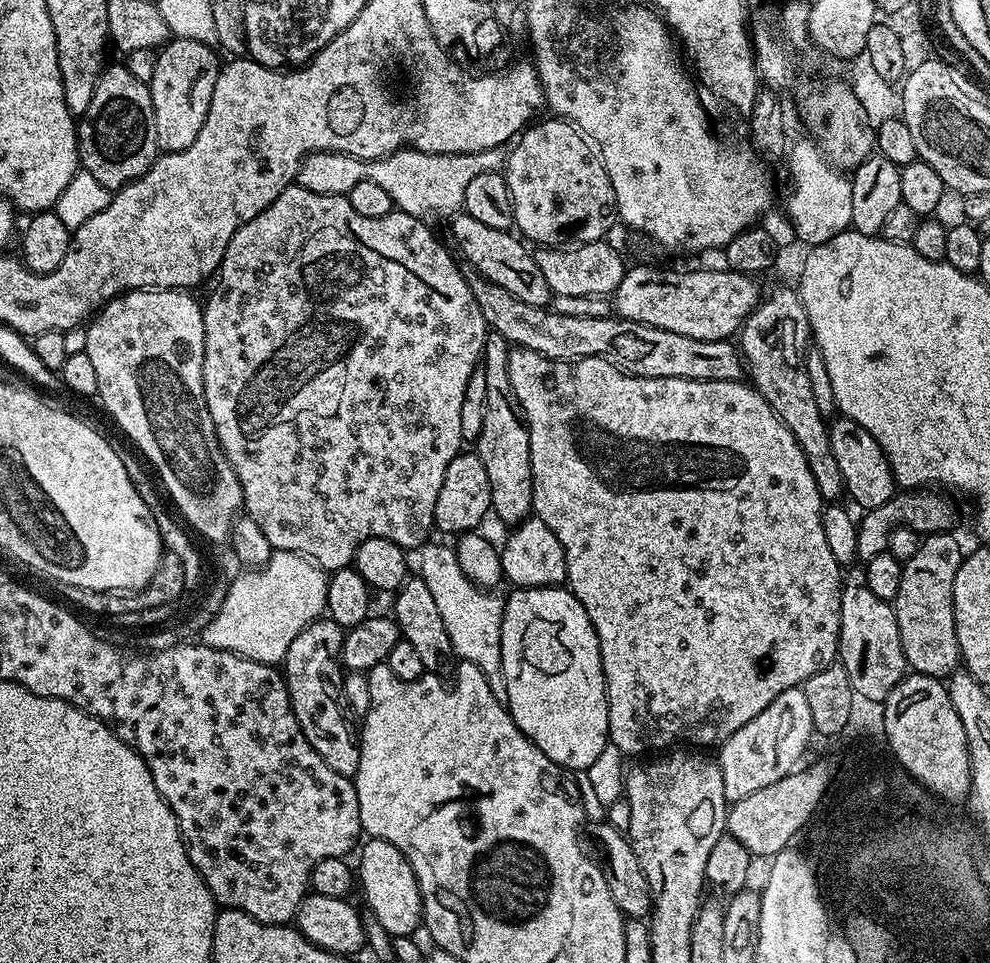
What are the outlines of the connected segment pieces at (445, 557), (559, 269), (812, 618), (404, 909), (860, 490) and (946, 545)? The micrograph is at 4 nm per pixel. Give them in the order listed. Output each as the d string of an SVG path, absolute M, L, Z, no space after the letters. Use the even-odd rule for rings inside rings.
M429 542L419 549L419 579L426 582L426 590L430 590L438 610L442 614L442 622L446 625L446 634L450 634L452 651L460 660L469 660L486 674L490 682L490 690L494 690L494 698L506 701L506 682L502 674L502 618L504 617L504 600L496 597L492 590L485 590L466 574L462 574L462 566L458 566L458 558L451 547Z
M607 239L595 240L589 244L578 244L562 248L541 247L535 253L538 266L546 278L546 286L550 286L553 297L557 296L590 296L608 298L615 293L622 282L626 271L626 263L620 252Z
M513 347L513 348L512 348L512 349L511 349L511 351L509 351L509 354L508 354L508 369L509 369L509 370L510 370L510 386L514 386L514 394L515 394L515 395L516 395L516 402L517 402L517 405L518 405L518 407L519 407L519 409L520 409L520 411L521 411L521 413L522 413L522 415L523 415L523 418L524 418L524 422L525 422L525 424L527 424L527 425L528 425L528 437L529 437L529 438L530 438L530 466L531 466L531 467L532 467L532 512L533 512L533 513L535 513L535 515L537 515L537 516L539 516L539 518L540 518L540 520L541 520L541 521L542 521L542 522L546 522L546 526L550 526L550 530L554 530L554 534L558 534L558 542L562 542L562 550L563 550L563 551L564 551L564 553L565 553L565 554L566 554L566 574L567 574L567 575L568 575L568 579L567 579L567 581L566 581L566 584L567 584L567 587L568 587L568 588L569 588L569 589L570 589L570 591L571 591L571 592L573 592L573 594L574 594L574 595L575 595L575 596L576 596L576 597L577 597L577 598L578 598L578 602L582 602L582 606L583 606L583 607L584 607L584 609L585 609L585 610L586 610L586 614L587 614L587 615L588 615L588 617L589 617L589 618L590 618L590 622L591 622L591 623L592 623L592 625L593 625L593 626L594 626L594 630L595 630L595 631L596 631L596 633L597 633L597 634L598 634L598 642L599 642L599 643L600 643L600 657L601 657L601 658L602 658L602 670L603 670L603 671L604 671L604 686L605 686L605 688L607 688L607 690L608 690L608 739L609 739L609 741L610 741L610 742L611 742L611 744L613 744L613 745L614 745L614 746L618 746L618 750L619 750L619 751L620 751L620 752L622 752L622 753L624 753L624 755L625 755L625 757L628 757L628 758L632 758L632 756L636 756L636 755L638 755L638 754L639 754L639 752L652 752L652 751L654 751L654 750L655 750L655 748L664 748L664 749L660 749L660 750L668 750L668 749L671 749L671 748L672 748L672 747L673 747L673 746L695 746L695 747L696 747L696 748L697 748L697 749L700 749L700 750L708 750L708 749L704 749L704 748L712 748L712 747L713 747L713 748L712 748L712 749L715 749L715 748L716 748L716 747L717 747L717 746L719 746L719 745L721 745L721 744L723 744L723 743L724 743L724 741L726 741L726 740L728 740L728 739L729 739L729 738L730 738L730 734L734 734L734 730L742 730L742 726L746 726L746 722L750 722L750 718L758 718L758 714L762 714L762 710L766 710L766 706L770 706L770 702L774 702L774 698L778 698L778 694L782 694L782 690L790 690L790 689L791 689L791 688L799 688L799 687L801 687L801 686L802 686L802 685L803 685L803 684L804 684L804 683L805 683L805 682L806 682L806 681L808 681L808 680L809 680L809 678L810 678L810 677L811 677L811 676L813 676L813 675L814 675L814 674L818 674L818 670L826 670L826 666L830 666L830 665L831 665L831 664L832 664L832 663L834 663L834 661L835 661L835 660L836 660L836 659L837 659L837 656L838 656L838 649L839 649L839 646L840 646L840 590L841 590L841 587L842 587L842 579L841 579L841 580L840 580L840 572L842 572L842 566L841 566L841 564L839 564L839 563L838 563L838 561L836 561L836 559L835 559L835 558L834 558L834 554L830 554L830 545L829 545L829 544L827 544L827 542L826 542L826 533L825 533L825 532L824 532L824 531L822 531L822 514L823 514L823 513L824 513L824 509L825 509L825 507L826 507L826 504L825 504L825 501L823 501L823 500L821 500L821 499L820 499L820 491L819 491L819 490L818 490L818 486L817 486L817 485L816 485L816 483L815 483L815 482L814 482L814 474L810 474L810 466L808 466L808 465L807 465L807 464L806 464L806 454L802 454L802 446L798 446L798 442L797 442L797 441L796 441L796 439L795 439L795 438L794 438L794 434L790 434L790 430L789 430L789 429L788 429L788 428L787 428L787 426L786 426L786 425L784 425L784 424L783 424L783 423L782 423L782 421L780 421L780 419L779 419L779 418L778 418L778 414L774 414L774 410L773 410L773 409L772 409L772 408L771 408L771 406L770 406L770 405L769 405L769 404L768 404L768 403L767 403L767 402L766 402L766 398L762 398L762 394L758 394L758 393L757 393L757 392L756 392L756 390L755 390L755 388L753 388L753 387L752 387L752 385L751 385L751 383L748 383L748 382L741 382L741 381L740 381L740 380L687 380L687 379L686 379L686 378L642 378L642 377L641 377L641 376L631 376L631 374L630 374L630 373L629 373L629 372L622 372L622 371L620 371L620 369L618 369L618 368L616 368L616 367L615 367L615 366L614 366L614 365L613 365L613 364L612 364L612 363L610 363L610 362L609 362L609 360L606 360L606 359L604 359L604 357L603 357L603 356L595 356L595 357L594 357L594 358L582 358L582 359L581 359L581 360L551 360L551 359L550 359L550 358L546 358L546 357L545 357L545 356L543 356L543 355L542 355L542 354L538 354L538 353L537 353L537 352L535 352L535 351L534 351L534 350L530 350L530 349L529 349L529 348L517 348L517 347Z
M365 839L359 845L360 868L358 864L358 888L364 891L364 900L372 911L372 916L389 932L389 937L412 936L415 928L422 924L424 907L418 878L408 859L385 840Z
M837 415L831 421L828 429L830 434L830 450L834 450L834 458L838 461L838 470L842 470L842 478L847 495L852 495L856 504L861 504L861 509L867 510L882 506L887 500L897 495L898 485L892 476L892 467L878 442L858 422L849 416Z
M951 531L925 535L914 558L903 561L902 586L894 601L898 618L898 634L902 638L905 665L912 672L947 681L961 667L958 634L954 626L954 574L964 561L965 553Z

